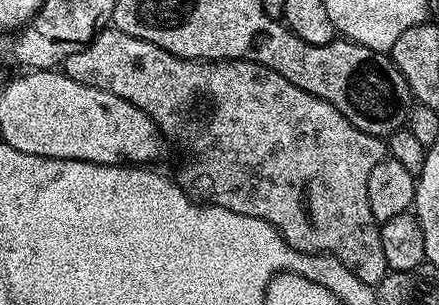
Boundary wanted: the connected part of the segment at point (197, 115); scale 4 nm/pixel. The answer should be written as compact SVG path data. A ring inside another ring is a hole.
M117 29L98 32L92 42L85 43L79 51L69 55L64 61L64 74L72 77L72 81L80 81L80 85L92 85L96 89L104 89L108 93L116 93L116 97L124 97L124 101L136 105L136 109L143 111L158 126L159 131L167 140L175 139L180 146L187 147L194 154L194 160L179 175L176 175L176 182L178 186L186 190L191 199L201 201L211 207L232 209L232 213L244 213L248 217L268 221L268 225L275 227L282 234L283 241L292 249L304 251L307 255L336 257L344 266L352 269L352 273L356 273L356 277L360 277L360 281L365 283L377 285L387 275L388 268L380 249L382 240L380 225L372 217L372 209L368 205L368 173L372 173L372 169L376 169L376 165L380 165L380 161L387 158L387 144L379 136L369 135L356 129L356 125L352 125L352 121L348 121L348 117L344 117L344 113L340 113L340 109L336 109L328 101L292 85L292 81L288 81L288 77L280 77L280 73L259 63L243 59L225 61L181 59L148 41L140 41Z

